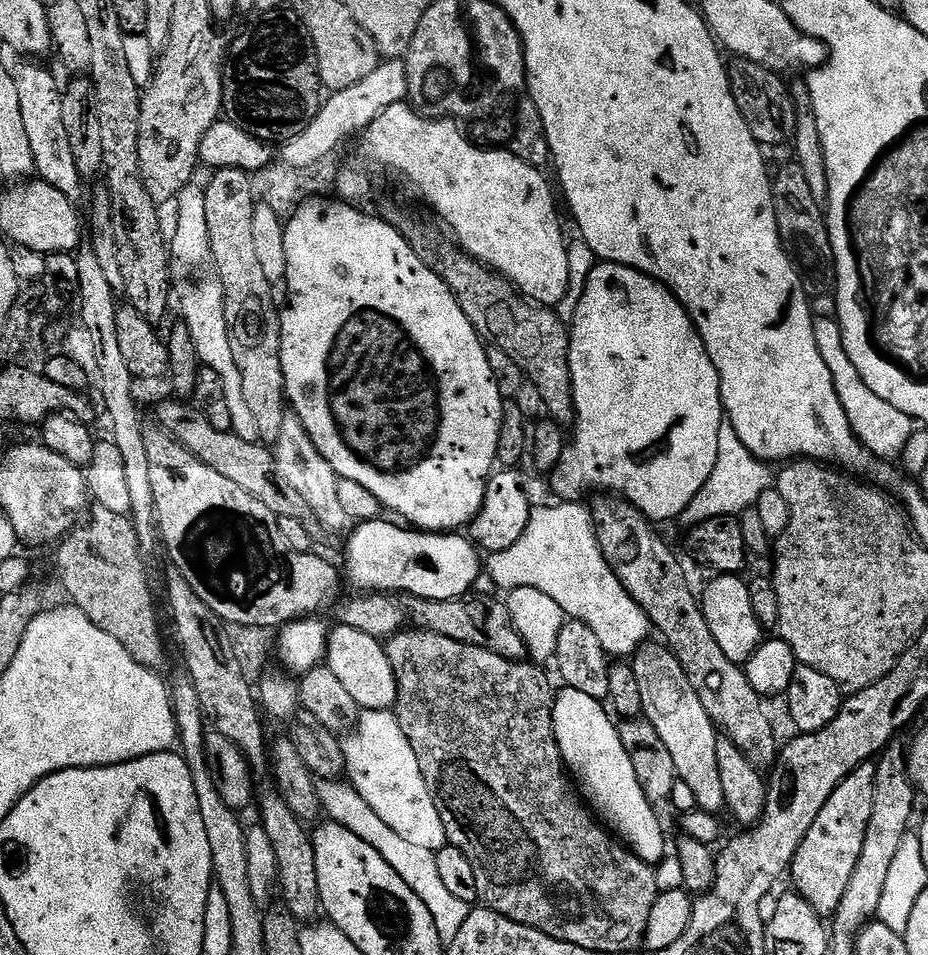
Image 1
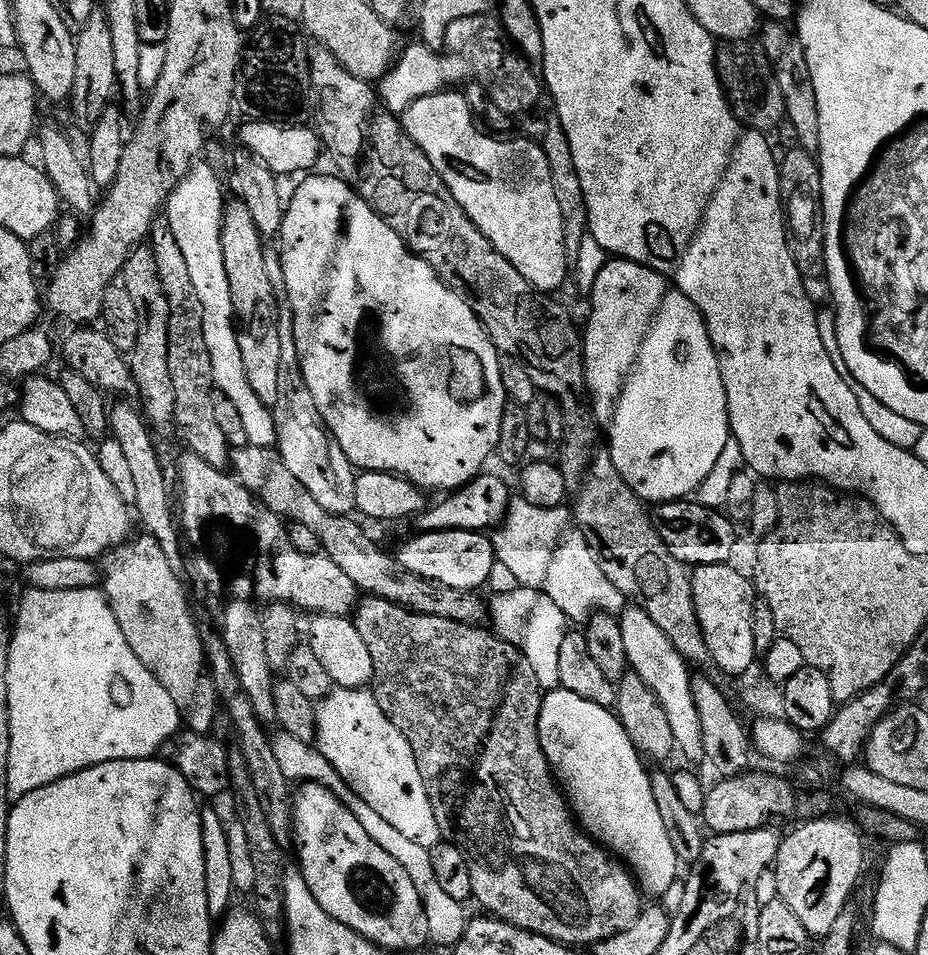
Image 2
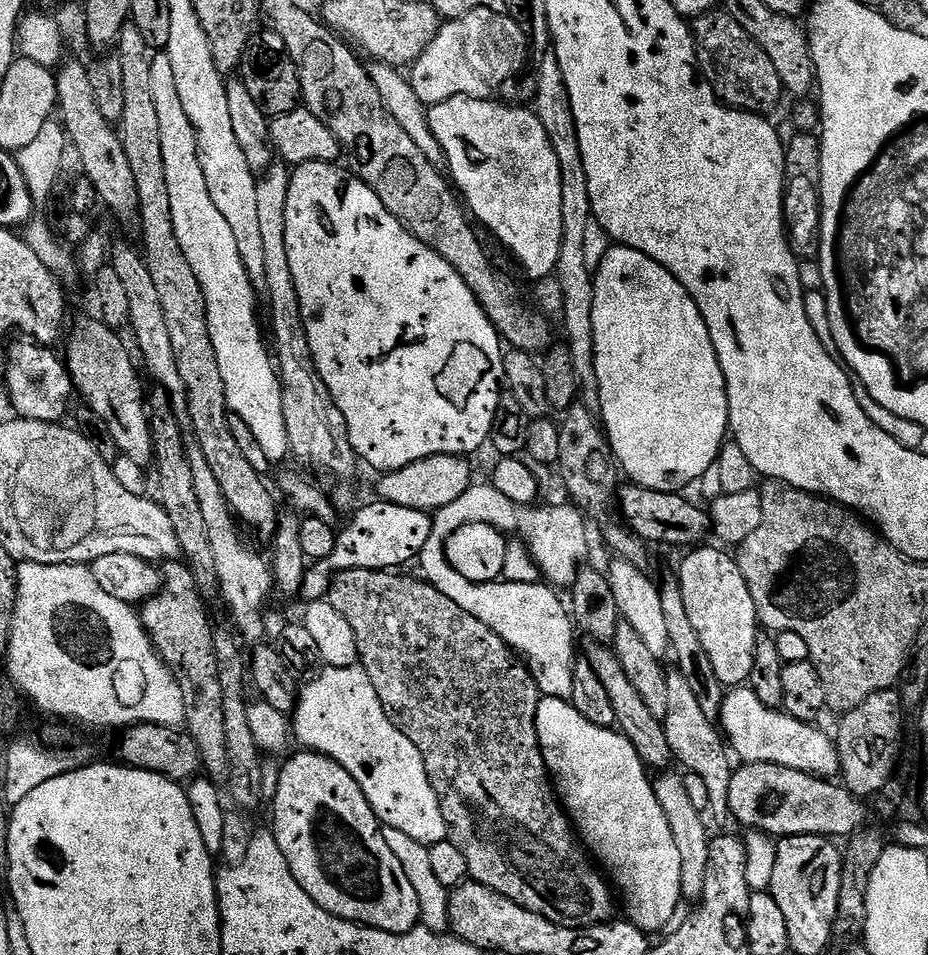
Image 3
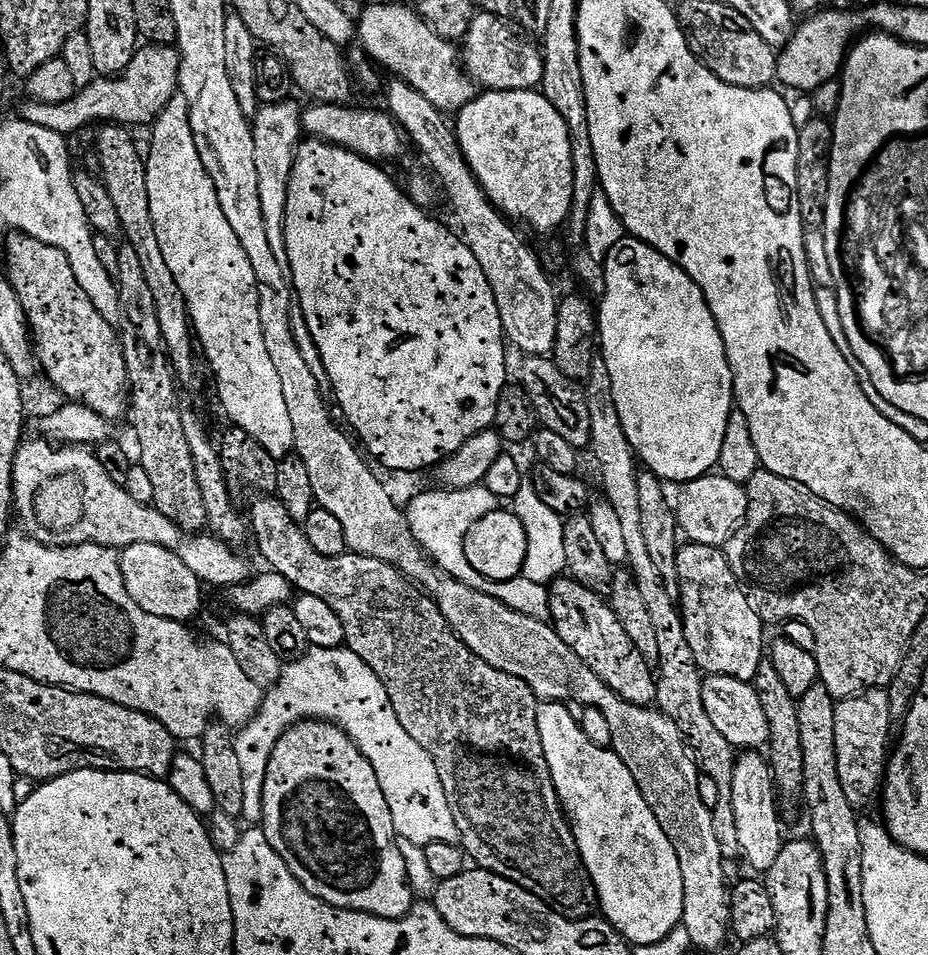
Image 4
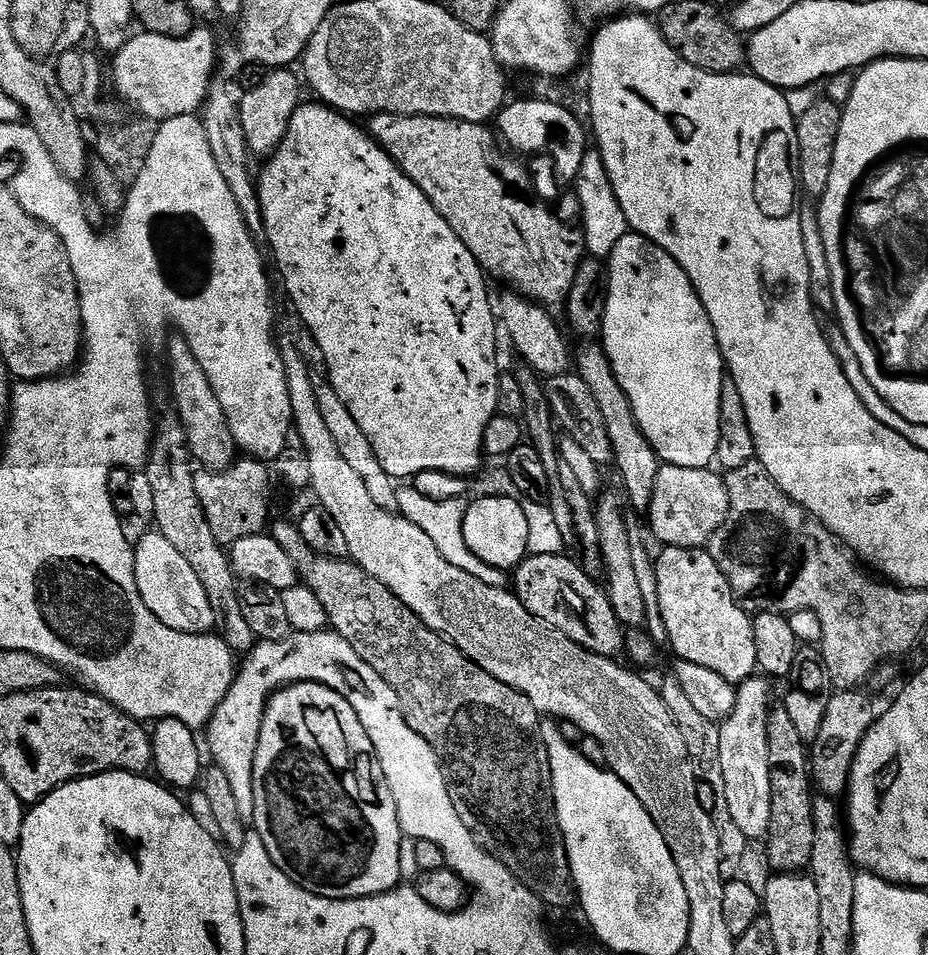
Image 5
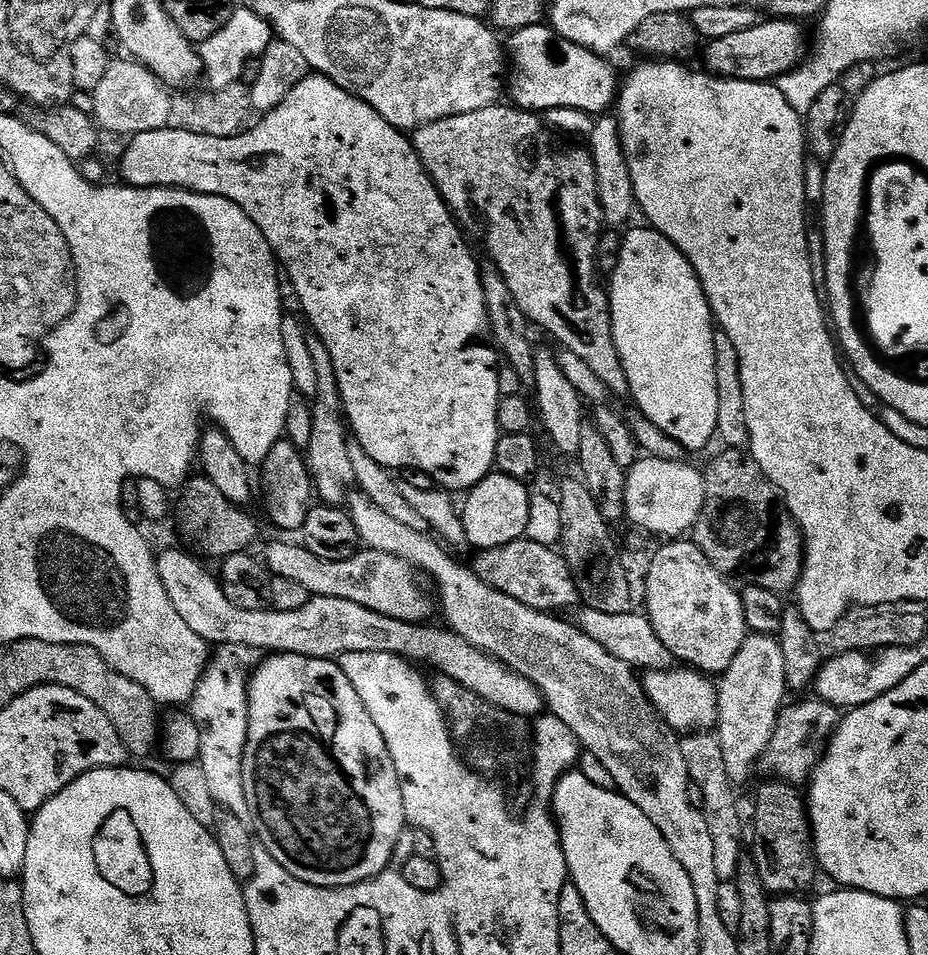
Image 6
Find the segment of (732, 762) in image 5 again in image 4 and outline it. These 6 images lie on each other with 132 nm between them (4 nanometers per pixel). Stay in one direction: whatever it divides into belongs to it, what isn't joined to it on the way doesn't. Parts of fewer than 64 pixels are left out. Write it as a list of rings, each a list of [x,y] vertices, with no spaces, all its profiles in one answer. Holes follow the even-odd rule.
[[[744,750],[737,755],[732,775],[732,805],[734,806],[734,823],[738,826],[738,842],[742,860],[756,871],[753,873],[767,874],[784,848],[786,836],[780,833],[782,812],[778,807],[776,783],[772,781],[772,768],[759,751]]]

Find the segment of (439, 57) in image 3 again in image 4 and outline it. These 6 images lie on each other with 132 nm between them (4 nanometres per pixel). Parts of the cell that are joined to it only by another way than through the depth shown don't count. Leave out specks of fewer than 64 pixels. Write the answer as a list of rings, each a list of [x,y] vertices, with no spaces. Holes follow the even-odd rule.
[[[486,11],[475,13],[462,41],[462,64],[465,73],[481,87],[491,91],[537,89],[544,73],[541,49],[513,36],[511,25]]]

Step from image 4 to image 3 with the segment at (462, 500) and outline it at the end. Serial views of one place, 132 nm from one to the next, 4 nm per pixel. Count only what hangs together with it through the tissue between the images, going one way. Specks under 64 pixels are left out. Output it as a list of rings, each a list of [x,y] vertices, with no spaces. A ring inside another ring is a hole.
[[[491,482],[473,483],[472,487],[466,490],[466,494],[462,494],[462,498],[434,512],[432,533],[425,548],[421,550],[418,565],[422,571],[432,572],[432,576],[427,577],[428,584],[434,586],[440,594],[444,594],[466,613],[489,626],[490,630],[498,633],[517,653],[529,656],[526,657],[529,667],[533,670],[536,685],[543,697],[571,701],[574,686],[573,666],[576,661],[576,628],[565,601],[563,604],[557,594],[542,582],[470,582],[450,566],[444,549],[454,530],[467,524],[491,524],[497,519],[495,516],[504,515],[501,520],[495,521],[496,528],[505,534],[515,534],[524,541],[528,552],[540,568],[541,577],[552,584],[571,586],[585,563],[583,560],[588,556],[588,528],[584,525],[585,513],[579,510],[568,512],[569,505],[564,504],[558,505],[556,512],[539,512],[539,507],[528,506],[523,509],[524,516],[512,516],[518,512],[518,508],[510,502],[510,498],[506,498],[506,494],[501,494]]]

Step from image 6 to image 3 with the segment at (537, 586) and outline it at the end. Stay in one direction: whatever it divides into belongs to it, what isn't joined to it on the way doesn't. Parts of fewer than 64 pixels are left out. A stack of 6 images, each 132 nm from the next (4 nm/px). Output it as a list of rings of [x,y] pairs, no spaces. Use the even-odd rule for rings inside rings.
[[[592,642],[588,645],[590,646],[586,652],[586,658],[590,662],[590,666],[594,666],[594,674],[598,674],[602,686],[606,686],[606,694],[610,694],[610,703],[614,705],[614,714],[616,715],[616,728],[623,732],[625,738],[635,746],[636,753],[649,769],[671,769],[674,757],[670,750],[670,742],[666,742],[664,722],[654,718],[654,714],[650,714],[645,699],[638,694],[638,690],[634,690],[630,678],[626,678],[626,670],[622,670],[622,662],[618,662],[615,651],[603,643]]]

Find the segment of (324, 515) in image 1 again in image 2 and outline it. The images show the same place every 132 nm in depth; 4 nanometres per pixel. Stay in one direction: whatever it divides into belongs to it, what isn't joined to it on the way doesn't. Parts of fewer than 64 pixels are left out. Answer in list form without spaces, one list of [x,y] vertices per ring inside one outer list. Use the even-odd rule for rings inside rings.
[[[284,306],[280,310],[278,334],[282,338],[282,362],[278,369],[278,402],[272,409],[276,420],[276,448],[282,454],[282,462],[310,490],[310,495],[330,514],[352,516],[357,511],[354,498],[354,486],[357,473],[352,464],[342,454],[342,446],[332,437],[323,418],[314,406],[314,394],[306,386],[302,366],[298,358],[298,346],[294,342],[294,322],[291,308]]]

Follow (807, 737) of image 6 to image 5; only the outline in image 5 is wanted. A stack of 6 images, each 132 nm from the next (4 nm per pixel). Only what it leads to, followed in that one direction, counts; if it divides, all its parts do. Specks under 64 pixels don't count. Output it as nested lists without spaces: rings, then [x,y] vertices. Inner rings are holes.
[[[840,690],[830,698],[830,706],[826,718],[822,722],[820,733],[816,735],[816,739],[810,744],[810,771],[817,789],[820,788],[825,797],[840,798],[848,791],[848,779],[852,773],[852,763],[858,754],[858,746],[862,746],[862,738],[866,738],[866,734],[870,730],[870,726],[874,726],[874,722],[878,718],[878,707],[870,697],[864,693],[864,690]]]

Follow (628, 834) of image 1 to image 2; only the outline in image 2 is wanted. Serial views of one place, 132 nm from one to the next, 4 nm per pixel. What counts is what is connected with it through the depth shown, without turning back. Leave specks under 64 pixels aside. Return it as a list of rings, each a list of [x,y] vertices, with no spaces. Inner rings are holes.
[[[558,687],[545,695],[538,730],[548,765],[552,767],[556,782],[560,785],[577,824],[597,844],[627,865],[645,897],[666,895],[675,886],[676,879],[677,884],[681,879],[682,865],[678,854],[674,852],[674,845],[670,842],[666,825],[662,822],[658,802],[654,802],[649,769],[644,769],[645,761],[636,751],[634,742],[630,742],[615,711],[598,706],[586,698],[578,698],[578,694]]]

